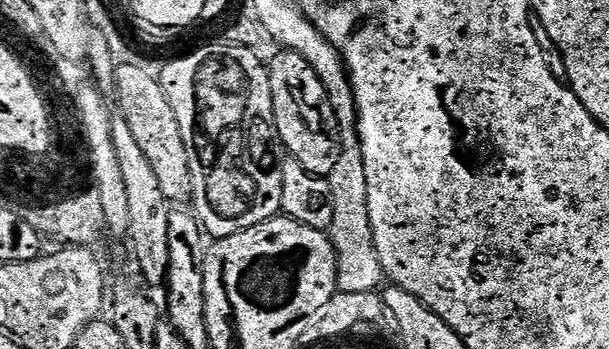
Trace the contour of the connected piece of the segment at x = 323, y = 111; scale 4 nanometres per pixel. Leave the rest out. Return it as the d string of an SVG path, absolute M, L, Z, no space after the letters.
M281 49L280 54L276 54L268 66L268 79L272 89L272 99L274 100L274 120L280 133L280 138L284 141L284 149L293 158L297 158L303 166L312 174L321 176L331 175L332 170L338 164L340 151L342 149L342 127L335 106L330 104L330 96L326 96L326 88L322 80L318 78L318 72L310 66L307 60L298 52Z

